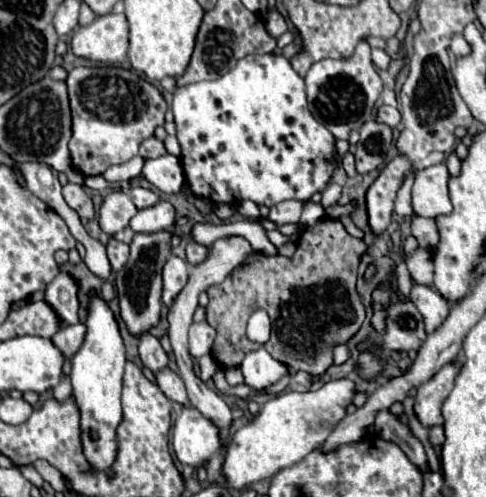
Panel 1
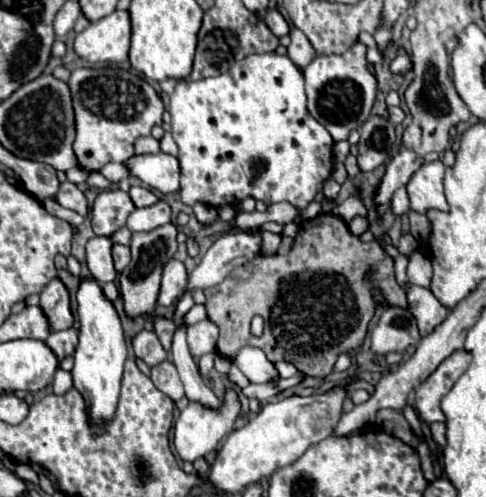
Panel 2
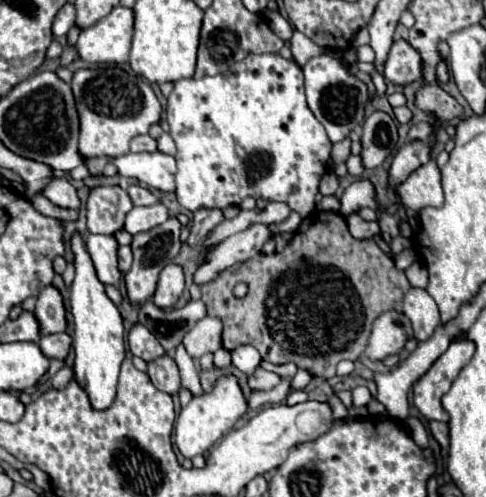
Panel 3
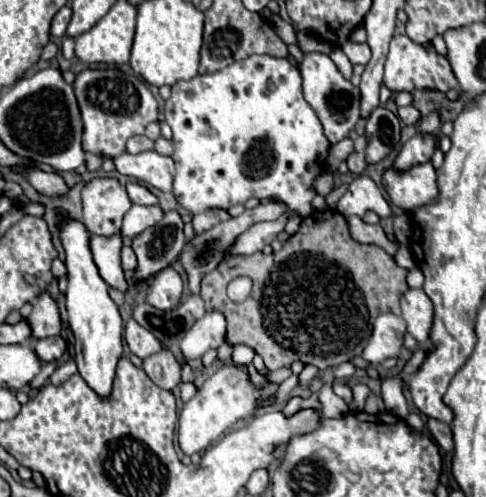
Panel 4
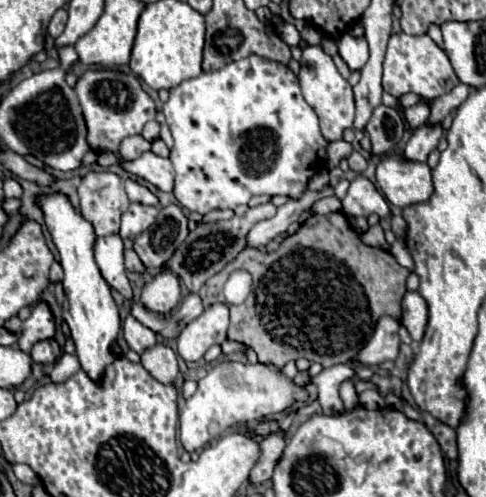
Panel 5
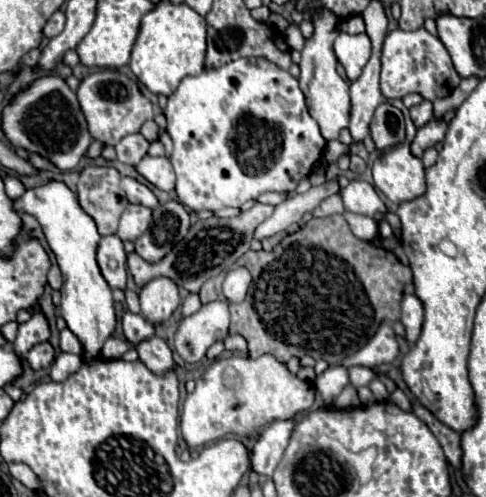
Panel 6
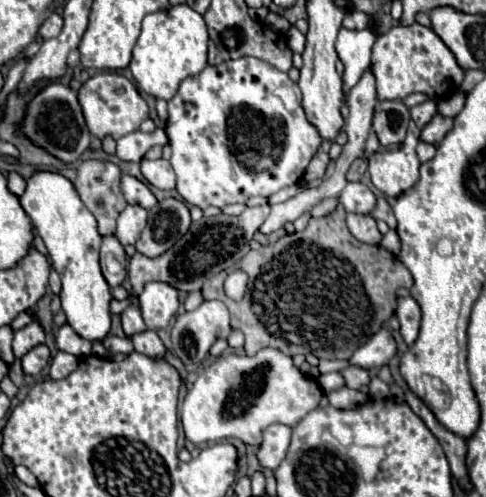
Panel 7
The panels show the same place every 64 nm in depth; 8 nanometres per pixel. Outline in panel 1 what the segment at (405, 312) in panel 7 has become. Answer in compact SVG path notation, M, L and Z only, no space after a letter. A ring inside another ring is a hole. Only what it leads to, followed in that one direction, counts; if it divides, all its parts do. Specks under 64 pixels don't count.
M414 284L410 292L410 300L416 304L418 312L424 316L424 328L428 334L432 334L448 318L448 312L450 312L448 302L430 286Z

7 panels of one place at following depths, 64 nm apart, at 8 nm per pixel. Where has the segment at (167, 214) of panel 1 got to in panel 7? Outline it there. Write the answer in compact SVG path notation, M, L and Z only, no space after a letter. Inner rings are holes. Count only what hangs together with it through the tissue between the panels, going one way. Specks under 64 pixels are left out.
M140 206L124 208L124 212L118 216L118 228L116 228L116 238L122 242L122 246L134 244L140 238L146 220L148 220L148 212L144 208Z

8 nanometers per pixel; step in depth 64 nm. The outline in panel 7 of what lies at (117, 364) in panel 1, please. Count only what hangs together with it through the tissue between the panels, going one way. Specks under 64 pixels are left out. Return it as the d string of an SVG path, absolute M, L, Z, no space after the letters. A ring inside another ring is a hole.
M34 172L26 180L26 192L20 196L22 208L32 218L38 236L48 248L52 268L62 280L62 310L74 332L86 340L104 340L110 332L110 288L100 272L98 250L102 236L96 230L96 218L80 200L74 184L58 172Z

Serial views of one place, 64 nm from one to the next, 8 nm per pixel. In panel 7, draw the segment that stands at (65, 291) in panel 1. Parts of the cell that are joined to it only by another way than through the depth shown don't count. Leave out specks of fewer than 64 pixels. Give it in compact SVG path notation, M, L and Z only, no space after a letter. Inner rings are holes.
M32 322L24 328L20 328L16 334L14 334L14 340L12 340L12 352L16 358L22 358L28 350L32 350L34 346L42 344L44 342L44 330L38 322Z

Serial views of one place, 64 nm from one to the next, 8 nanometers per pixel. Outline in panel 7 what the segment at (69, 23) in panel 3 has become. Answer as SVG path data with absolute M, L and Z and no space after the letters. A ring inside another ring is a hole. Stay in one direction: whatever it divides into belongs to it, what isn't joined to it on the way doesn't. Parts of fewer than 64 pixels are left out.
M52 14L50 18L46 18L44 20L44 24L40 26L40 36L44 38L44 40L50 40L50 38L54 38L54 36L58 36L60 34L60 30L62 30L62 16L58 16L58 14Z

